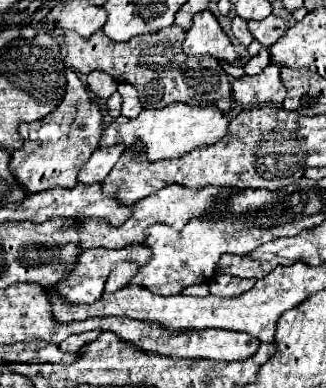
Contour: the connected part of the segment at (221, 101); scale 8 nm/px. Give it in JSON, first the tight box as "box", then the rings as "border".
{"box":[65,24,233,112],"border":[[[175,24],[155,34],[135,36],[127,42],[113,42],[103,34],[103,30],[97,30],[91,38],[81,38],[75,32],[65,32],[65,62],[81,74],[101,70],[111,74],[117,82],[127,82],[135,86],[143,108],[165,108],[171,102],[187,102],[191,106],[215,104],[223,112],[227,112],[231,108],[233,94],[229,74],[215,58],[211,58],[209,66],[203,68],[201,58],[183,54],[183,38],[185,30]]]}

